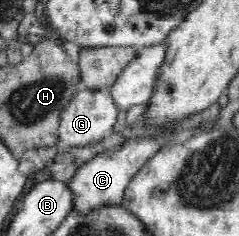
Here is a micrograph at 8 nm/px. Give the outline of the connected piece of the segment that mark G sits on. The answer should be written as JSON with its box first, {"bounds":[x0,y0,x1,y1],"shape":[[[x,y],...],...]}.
{"bounds":[59,87,119,147],"shape":[[[85,87],[79,91],[71,103],[61,111],[61,125],[59,125],[59,137],[69,143],[70,146],[89,147],[96,141],[111,133],[111,129],[117,123],[119,117],[119,106],[111,94],[111,87],[93,89]]]}

